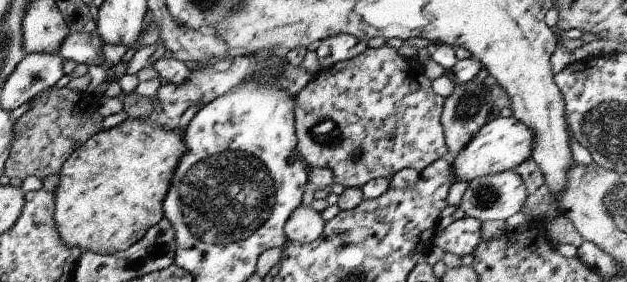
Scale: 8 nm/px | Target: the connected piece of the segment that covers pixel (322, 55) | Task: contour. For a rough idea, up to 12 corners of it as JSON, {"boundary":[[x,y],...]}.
{"boundary":[[347,33],[331,35],[316,51],[329,69],[367,49],[367,40]]}

